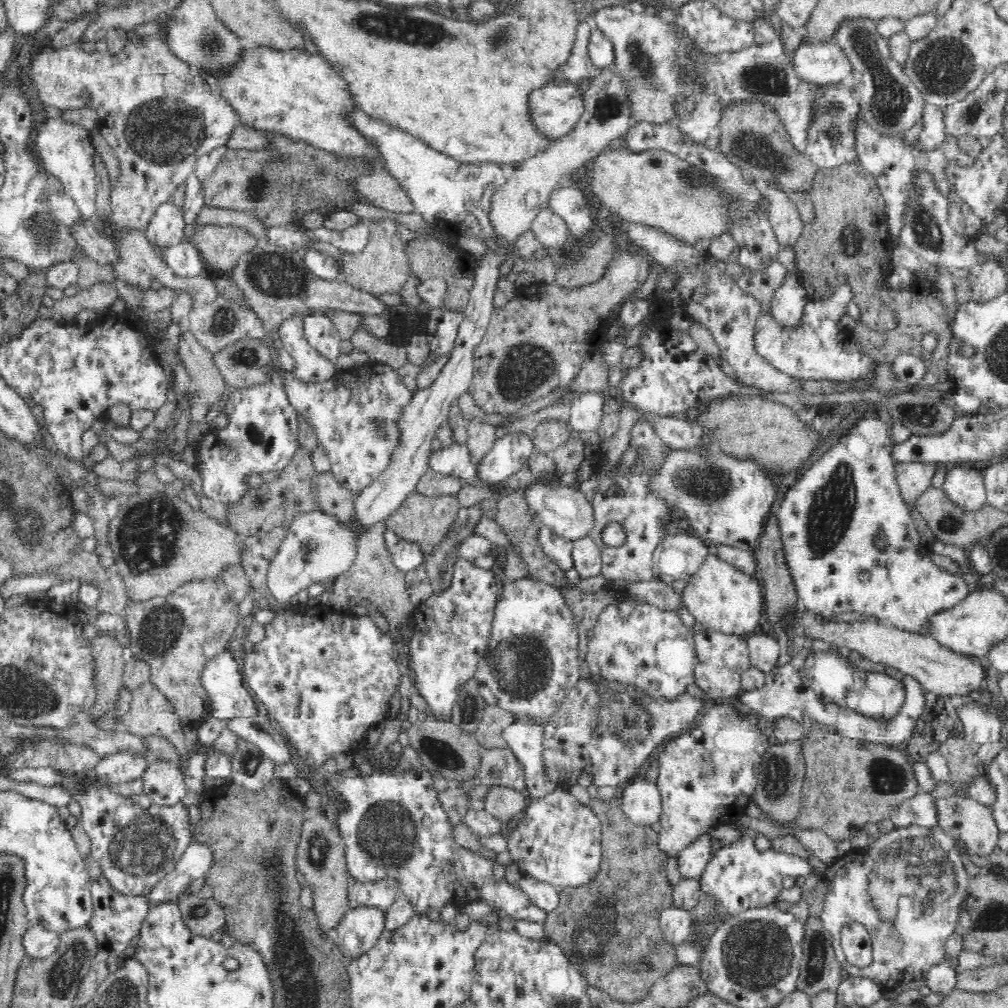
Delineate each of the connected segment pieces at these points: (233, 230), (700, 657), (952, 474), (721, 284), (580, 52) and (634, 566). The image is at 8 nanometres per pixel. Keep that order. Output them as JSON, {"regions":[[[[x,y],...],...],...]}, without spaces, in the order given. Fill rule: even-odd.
{"regions":[[[[226,222],[216,225],[197,225],[190,238],[204,262],[214,269],[214,275],[225,277],[222,268],[234,268],[246,252],[256,246],[257,240],[246,229],[228,226]]],[[[704,628],[697,634],[693,633],[693,637],[697,659],[694,670],[695,683],[705,693],[706,699],[709,702],[720,702],[738,697],[742,693],[742,673],[751,667],[744,636]]],[[[948,466],[942,488],[950,500],[966,512],[976,512],[987,504],[982,471]]],[[[626,224],[630,246],[642,249],[645,254],[654,259],[660,267],[675,266],[678,271],[678,289],[682,297],[682,312],[691,323],[698,323],[708,329],[718,345],[719,352],[741,381],[770,392],[802,392],[800,380],[790,374],[780,372],[775,366],[764,360],[755,349],[753,334],[757,319],[762,314],[762,303],[753,294],[744,294],[736,279],[724,273],[725,261],[712,258],[710,252],[700,253],[670,239],[656,229],[638,224]]],[[[585,21],[579,23],[570,58],[568,58],[566,64],[554,74],[553,80],[555,80],[555,82],[570,81],[579,84],[581,80],[592,79],[599,73],[599,69],[592,64],[588,52],[592,30],[592,26]]],[[[645,422],[634,424],[630,430],[630,438],[630,444],[641,448],[641,462],[634,467],[634,470],[630,470],[631,475],[619,472],[615,468],[618,464],[606,470],[604,476],[601,476],[599,486],[591,500],[594,524],[589,535],[599,546],[601,574],[611,582],[619,579],[621,581],[642,582],[654,578],[652,568],[654,550],[666,536],[663,526],[671,518],[669,506],[663,500],[654,496],[645,485],[646,476],[650,476],[650,473],[662,464],[663,448],[666,448],[666,443]],[[609,522],[620,522],[624,526],[626,542],[622,546],[612,548],[602,542],[600,532]]]]}

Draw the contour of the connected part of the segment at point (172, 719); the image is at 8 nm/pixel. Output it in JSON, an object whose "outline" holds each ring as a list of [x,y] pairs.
{"outline":[[[146,682],[133,692],[133,700],[130,704],[128,712],[120,719],[122,730],[126,730],[128,734],[134,734],[138,738],[146,739],[150,736],[160,736],[166,741],[172,743],[177,752],[177,761],[182,766],[182,761],[187,761],[190,755],[190,747],[185,740],[183,728],[175,716],[173,706],[166,701],[166,698],[154,688],[150,682]]]}

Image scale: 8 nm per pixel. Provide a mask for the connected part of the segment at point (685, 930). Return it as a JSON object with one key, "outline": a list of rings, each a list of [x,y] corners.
{"outline":[[[669,905],[666,910],[659,913],[659,924],[662,929],[662,940],[677,949],[689,938],[690,913],[686,910],[678,910]]]}

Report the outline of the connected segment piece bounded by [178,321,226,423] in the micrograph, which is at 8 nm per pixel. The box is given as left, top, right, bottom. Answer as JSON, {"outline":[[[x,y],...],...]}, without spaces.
{"outline":[[[185,321],[179,325],[184,330],[178,342],[178,351],[192,384],[190,416],[192,423],[199,423],[214,406],[222,404],[226,383],[214,363],[214,357],[203,352],[192,332],[186,328]]]}

